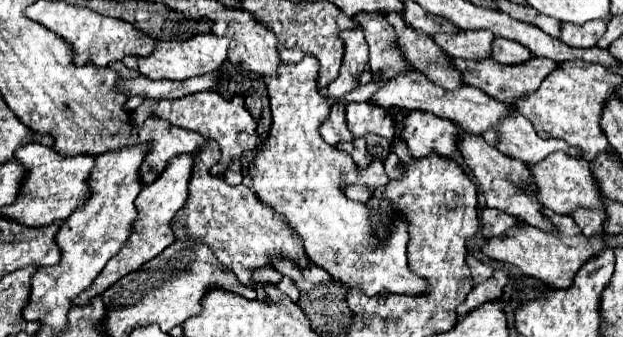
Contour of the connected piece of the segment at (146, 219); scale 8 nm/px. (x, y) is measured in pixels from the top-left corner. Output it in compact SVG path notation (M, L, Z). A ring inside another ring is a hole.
M181 153L169 161L163 175L159 175L155 181L143 185L143 191L139 193L139 199L135 201L135 205L139 207L139 219L135 221L135 231L133 231L131 239L127 241L127 247L123 247L123 251L119 251L119 255L115 255L115 259L111 259L111 263L107 263L107 267L99 273L99 279L95 279L95 283L87 291L83 291L83 295L79 295L79 299L75 299L75 305L87 305L93 297L107 291L123 275L139 269L143 263L147 263L149 259L159 255L159 251L163 251L165 247L169 247L175 241L175 233L171 231L171 219L187 201L187 193L189 193L187 187L191 181L193 163L195 163L195 155Z

